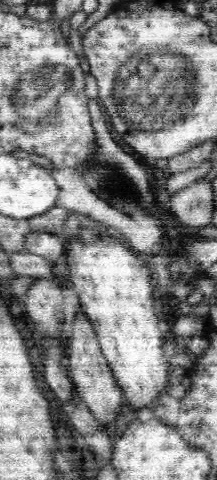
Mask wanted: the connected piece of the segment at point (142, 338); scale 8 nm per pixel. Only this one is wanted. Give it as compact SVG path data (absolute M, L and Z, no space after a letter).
M112 236L99 237L99 241L93 242L84 243L81 238L73 238L69 242L65 258L69 271L68 281L79 297L84 316L92 322L101 351L113 372L113 379L117 380L117 387L123 389L123 396L127 397L127 401L140 410L141 405L153 405L155 395L166 394L167 385L167 359L163 357L161 333L157 329L159 318L155 312L155 262L141 253L133 253L133 250Z

